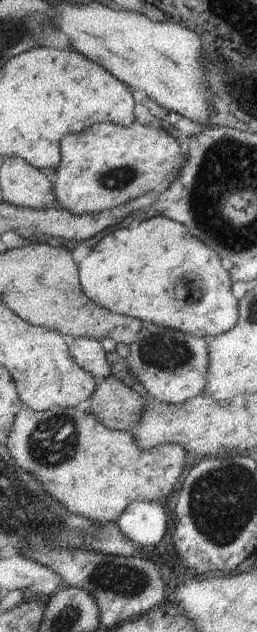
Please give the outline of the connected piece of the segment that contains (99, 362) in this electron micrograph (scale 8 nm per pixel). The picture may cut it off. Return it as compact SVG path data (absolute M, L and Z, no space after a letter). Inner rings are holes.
M70 338L73 357L82 368L86 368L95 378L108 378L112 376L110 361L100 341L91 338Z

